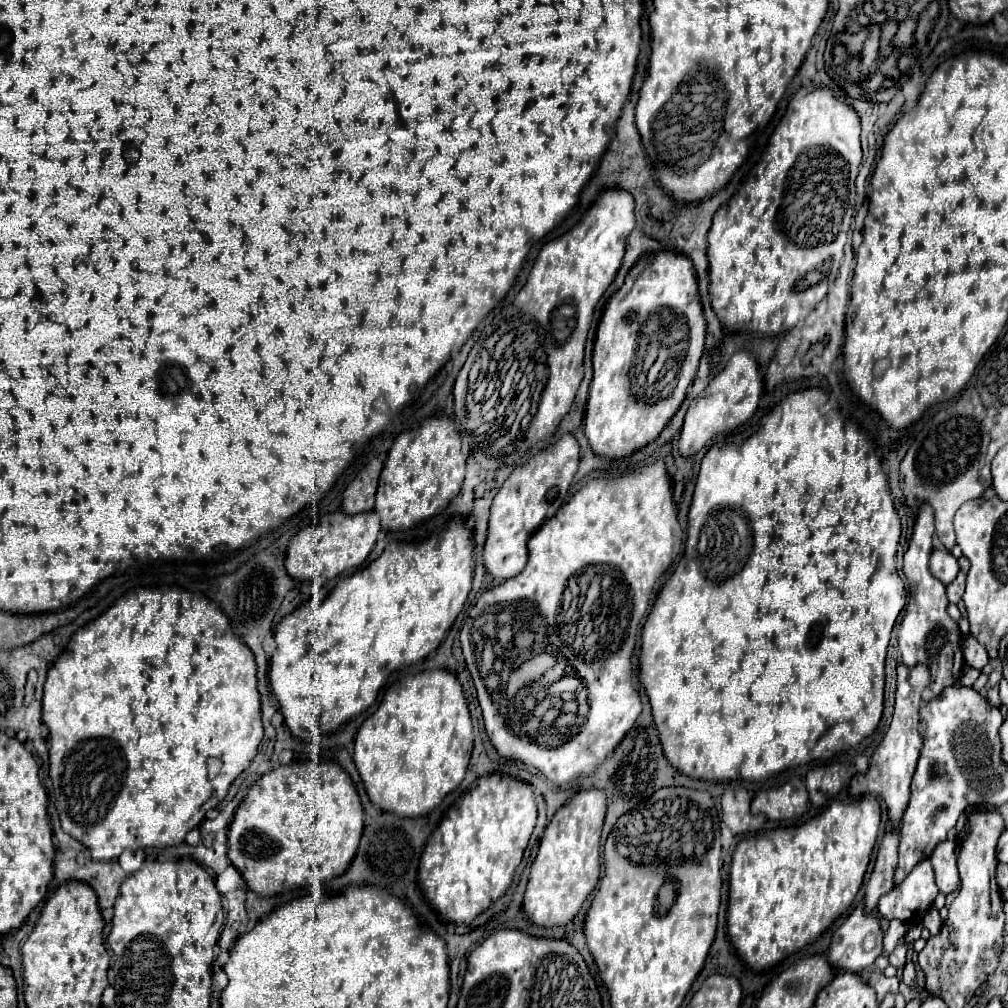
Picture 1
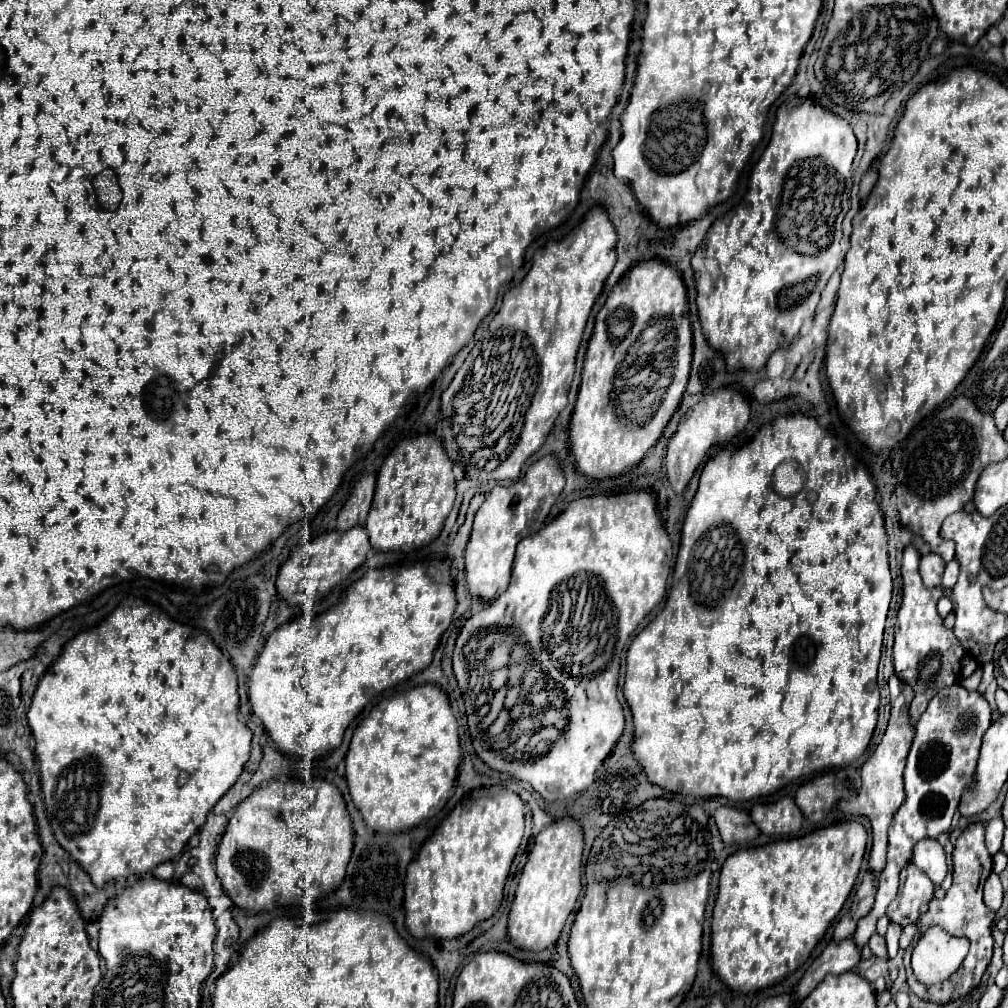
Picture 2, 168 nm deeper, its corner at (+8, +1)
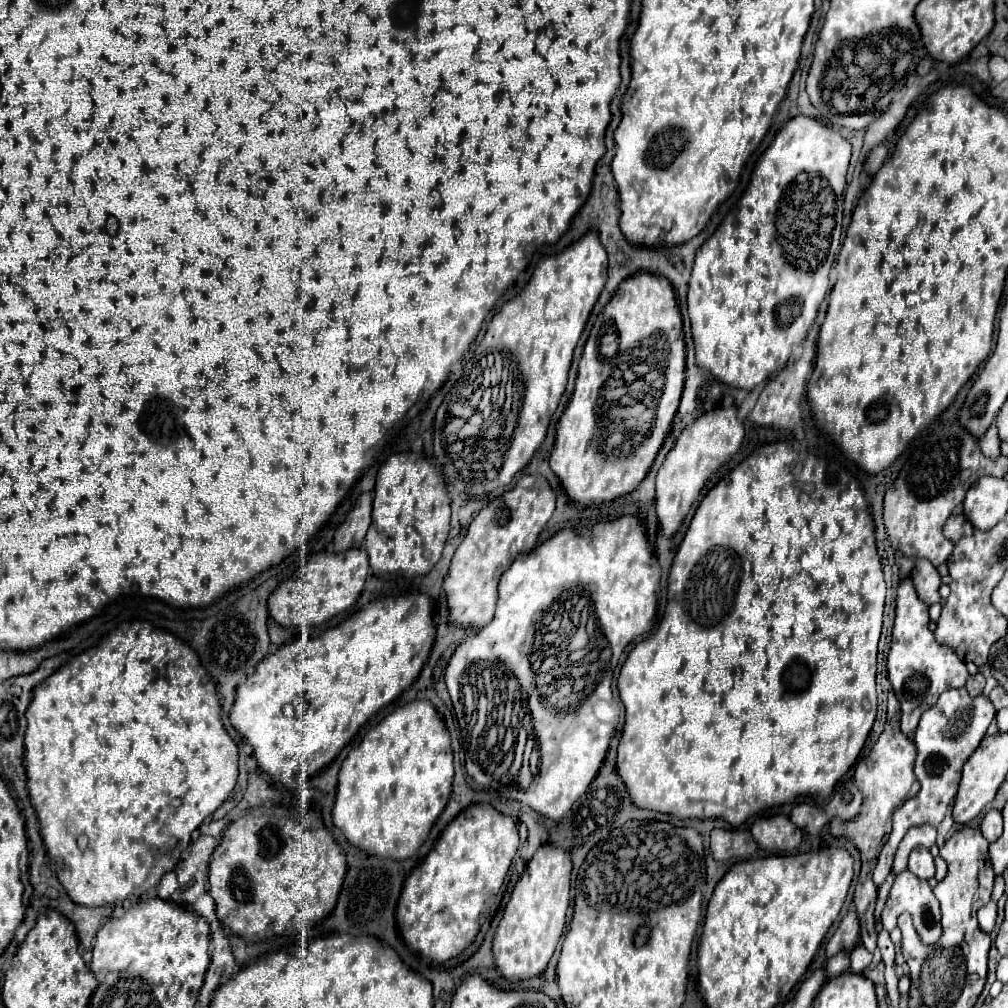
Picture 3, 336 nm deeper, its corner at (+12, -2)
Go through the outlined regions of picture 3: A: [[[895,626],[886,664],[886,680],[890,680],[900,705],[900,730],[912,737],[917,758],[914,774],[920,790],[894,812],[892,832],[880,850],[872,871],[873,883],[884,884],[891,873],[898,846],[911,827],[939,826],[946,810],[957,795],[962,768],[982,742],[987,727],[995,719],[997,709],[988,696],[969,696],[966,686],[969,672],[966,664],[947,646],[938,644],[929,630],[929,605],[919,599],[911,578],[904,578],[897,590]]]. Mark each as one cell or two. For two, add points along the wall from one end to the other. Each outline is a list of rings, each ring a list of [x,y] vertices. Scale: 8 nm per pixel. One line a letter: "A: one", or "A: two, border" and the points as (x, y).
A: two, border (964, 687), (950, 688), (943, 691), (935, 703), (920, 716), (912, 737)

